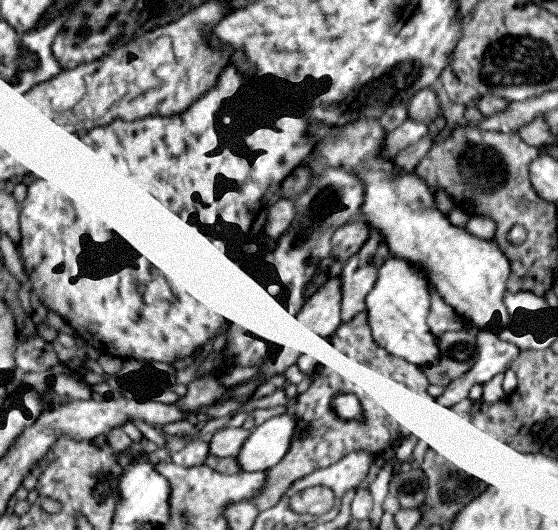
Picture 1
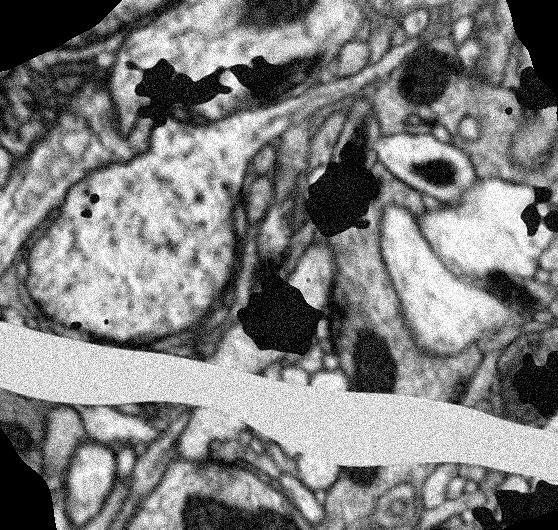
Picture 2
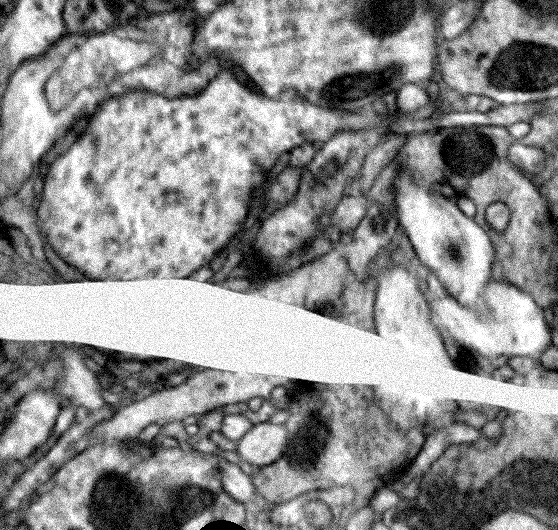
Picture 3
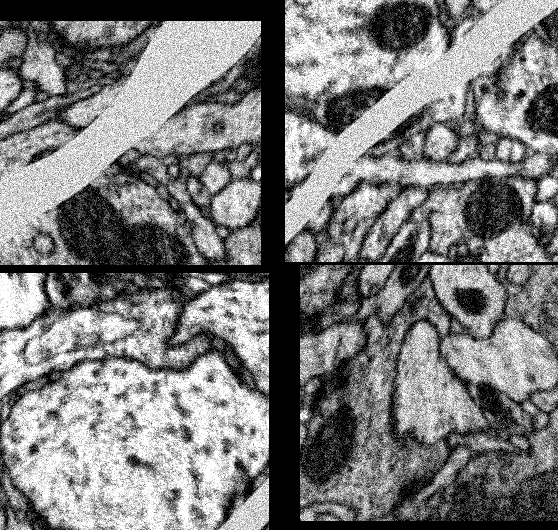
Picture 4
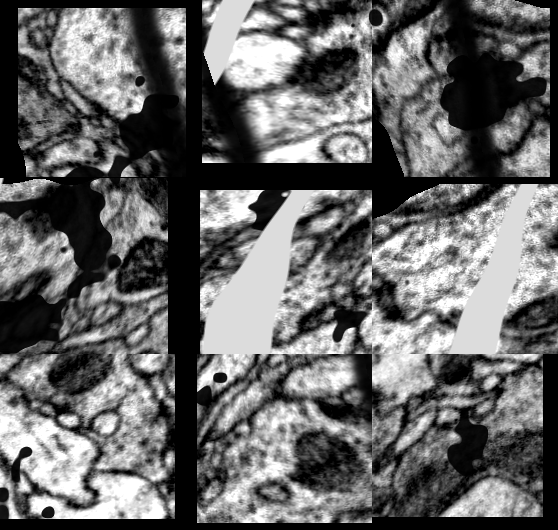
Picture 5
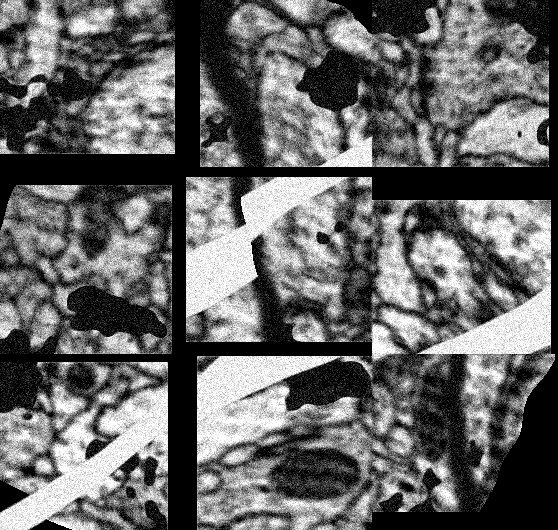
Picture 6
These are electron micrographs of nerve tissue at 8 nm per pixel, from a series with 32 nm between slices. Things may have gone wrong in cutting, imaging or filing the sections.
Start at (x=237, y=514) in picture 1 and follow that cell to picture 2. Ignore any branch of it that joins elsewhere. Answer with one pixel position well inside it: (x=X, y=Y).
(x=305, y=501)

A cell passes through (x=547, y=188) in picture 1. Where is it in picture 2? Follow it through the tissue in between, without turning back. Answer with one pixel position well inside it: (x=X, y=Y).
(x=468, y=52)

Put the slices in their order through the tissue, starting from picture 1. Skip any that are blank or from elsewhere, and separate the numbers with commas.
1, 6, 5, 3, 4, 2

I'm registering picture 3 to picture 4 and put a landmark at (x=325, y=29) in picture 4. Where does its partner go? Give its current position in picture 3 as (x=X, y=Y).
(x=308, y=28)

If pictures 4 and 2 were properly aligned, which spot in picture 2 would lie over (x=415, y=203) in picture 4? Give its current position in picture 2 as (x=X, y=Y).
(x=351, y=107)

